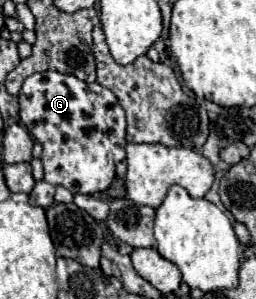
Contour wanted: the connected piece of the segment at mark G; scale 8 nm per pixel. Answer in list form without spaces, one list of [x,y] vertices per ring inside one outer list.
[[[50,69],[24,79],[18,103],[20,123],[42,145],[44,181],[86,195],[110,187],[116,165],[126,157],[126,115],[110,89]]]

